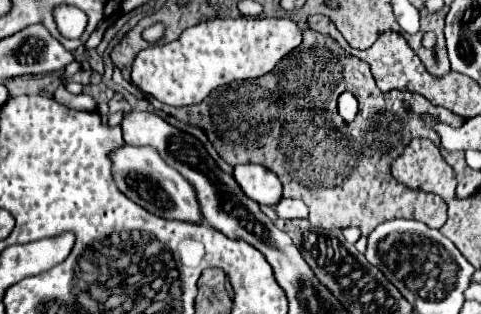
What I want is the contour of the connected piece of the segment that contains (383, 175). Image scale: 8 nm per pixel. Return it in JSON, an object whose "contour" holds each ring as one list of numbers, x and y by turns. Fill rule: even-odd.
{"contour":[[301,27,301,31,303,31,303,43,301,43,299,47,295,47,291,53,287,53,287,55,279,61,281,67,275,67,271,73,267,73,267,75,263,75,263,77,259,77,259,79,255,79,255,81,235,81,235,83,229,83,229,85,225,85,225,87,217,87,203,103,191,105,191,107,181,107,181,109,179,109,179,107,167,107,167,105,162,107,161,103,154,99,154,97,146,96,146,98,153,104,156,110,165,111,165,113,173,115,175,119,179,119,179,121,183,121,183,123,189,123,189,125,193,125,193,127,203,129,205,135,209,137,209,141,213,143,213,147,217,149,217,153,219,153,229,165,259,163,259,165,267,167,269,171,273,171,273,173,281,179,281,183,283,183,283,197,301,199,301,201,309,207,309,221,311,221,313,227,321,227,321,229,359,227,361,233,367,237,379,223,401,217,401,219,415,219,415,221,421,221,421,223,425,223,425,225,429,225,429,227,433,227,433,229,441,229,441,227,445,225,445,221,447,221,447,205,445,205,445,201,443,201,439,195,435,195,435,193,423,193,423,191,417,191,417,189,407,189,407,187,403,187,403,185,391,175,391,163,393,163,393,159,395,159,399,153,403,153,403,147,407,147,409,141,415,139,415,137,427,137,427,139,431,139,435,145,439,145,439,135,437,135,437,131,419,131,419,115,425,115,425,113,427,113,427,115,431,115,433,119,437,119,437,121,441,121,441,123,447,123,447,125,451,125,451,127,461,127,461,125,463,125,463,119,461,119,459,115,447,111,444,107,435,107,431,102,425,99,425,97,417,93,409,91,405,91,405,93,401,93,401,91,383,93,383,91,379,91,379,87,375,85,375,79,373,79,373,75,371,75,371,71,369,71,369,65,367,65,365,61,361,61,361,59,357,59,357,57,345,53,345,51,339,47,339,43,333,41,331,37,325,37,325,35,317,33,317,31,311,31,309,27],[343,91,351,91,353,95,357,95,357,101,359,101,357,115,355,115,355,119,353,119,351,123,343,121,343,117,341,117,339,111,337,111,337,97,339,97],[405,103,413,109,411,115,405,111]]}

